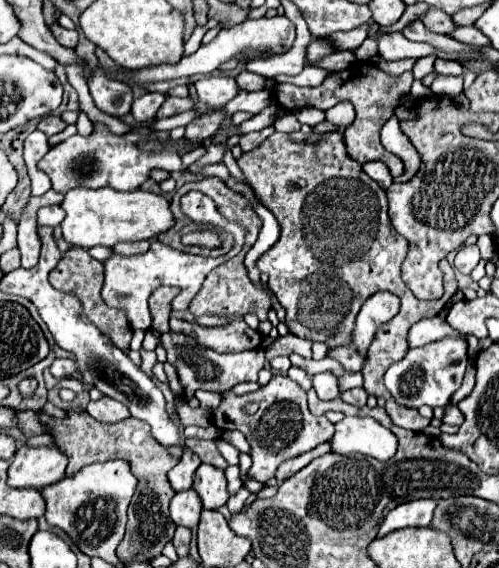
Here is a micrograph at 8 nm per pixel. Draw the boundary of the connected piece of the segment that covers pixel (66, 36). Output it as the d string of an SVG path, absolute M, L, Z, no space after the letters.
M55 22L55 24L51 24L51 32L61 46L65 46L65 48L75 48L77 46L77 30L65 30Z

